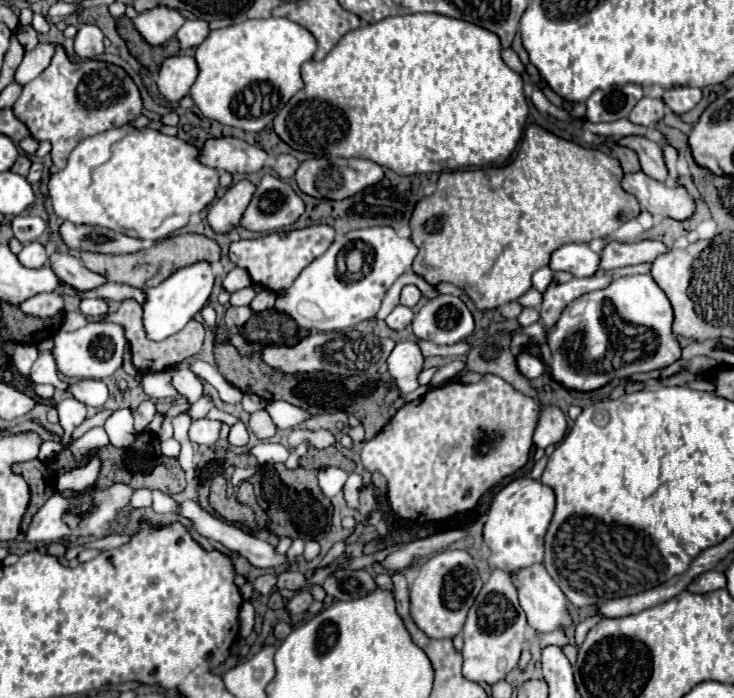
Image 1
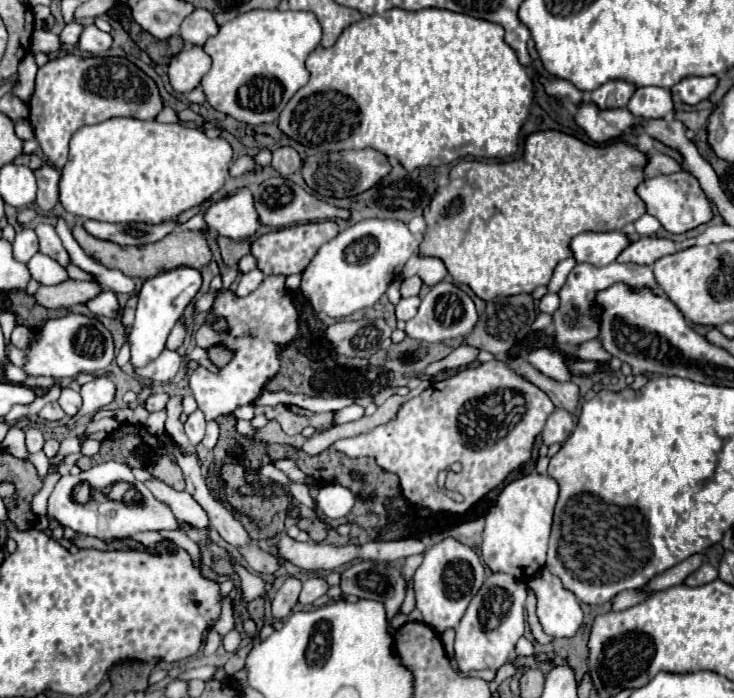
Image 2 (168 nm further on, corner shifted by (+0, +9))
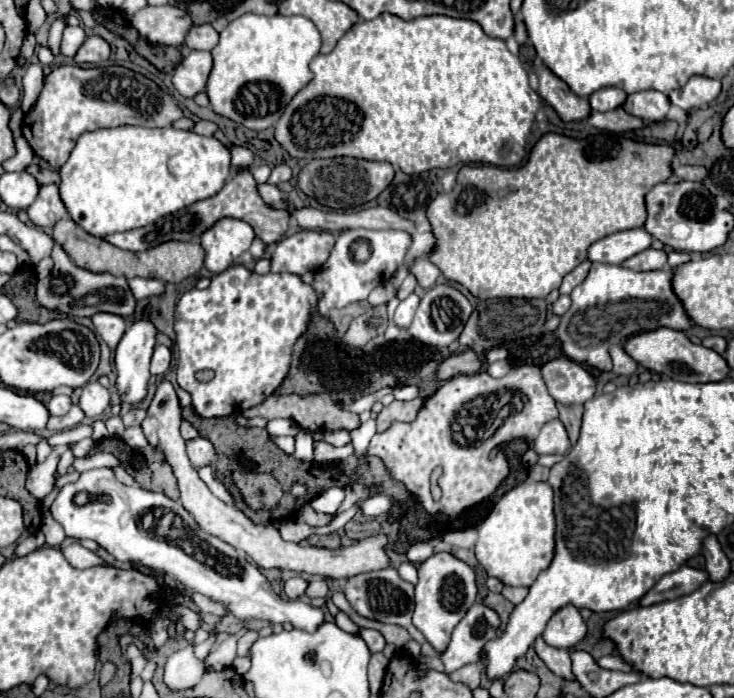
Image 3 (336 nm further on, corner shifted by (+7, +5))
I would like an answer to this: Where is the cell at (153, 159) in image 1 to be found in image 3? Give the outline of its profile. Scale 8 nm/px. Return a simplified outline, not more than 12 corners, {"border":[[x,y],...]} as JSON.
{"border":[[175,128],[87,132],[61,200],[105,238],[217,194],[231,154]]}

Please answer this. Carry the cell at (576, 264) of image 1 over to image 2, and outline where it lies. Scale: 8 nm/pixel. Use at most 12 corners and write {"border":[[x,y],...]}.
{"border":[[582,232],[572,238],[576,262],[614,262],[630,240],[622,232]]}

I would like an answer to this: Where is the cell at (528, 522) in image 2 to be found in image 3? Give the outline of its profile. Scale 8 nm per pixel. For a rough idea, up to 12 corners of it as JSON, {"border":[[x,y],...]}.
{"border":[[527,480],[479,526],[489,576],[529,588],[555,556],[553,488]]}

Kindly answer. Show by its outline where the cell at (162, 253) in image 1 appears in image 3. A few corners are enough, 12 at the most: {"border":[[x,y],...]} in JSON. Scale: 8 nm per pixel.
{"border":[[53,226],[53,240],[89,272],[181,282],[203,268],[195,242],[125,252],[79,228]]}

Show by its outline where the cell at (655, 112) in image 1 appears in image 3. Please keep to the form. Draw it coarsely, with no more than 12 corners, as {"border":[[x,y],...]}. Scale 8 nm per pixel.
{"border":[[659,90],[629,94],[623,108],[641,120],[661,122],[671,102]]}

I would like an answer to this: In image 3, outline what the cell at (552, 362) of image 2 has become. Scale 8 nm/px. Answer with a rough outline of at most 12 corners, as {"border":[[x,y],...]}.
{"border":[[569,358],[541,368],[549,394],[563,406],[595,394],[593,376]]}

